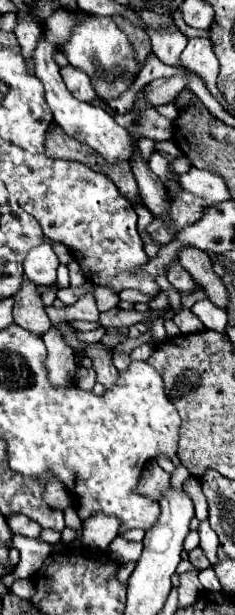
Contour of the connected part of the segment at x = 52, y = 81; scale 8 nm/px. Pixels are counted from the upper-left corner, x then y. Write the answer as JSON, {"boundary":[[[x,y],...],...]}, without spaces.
{"boundary":[[[44,36],[38,38],[38,44],[32,52],[34,72],[36,72],[36,76],[40,76],[44,88],[46,88],[46,102],[48,102],[52,114],[54,114],[54,122],[58,126],[62,126],[68,132],[68,136],[74,136],[74,138],[82,140],[84,144],[94,148],[98,154],[102,154],[110,164],[118,164],[122,160],[128,160],[132,156],[132,144],[130,144],[128,130],[118,126],[114,116],[110,112],[106,112],[104,108],[92,106],[88,102],[80,102],[74,96],[70,96],[70,90],[66,88],[66,84],[60,76],[60,66],[52,58],[54,52],[56,52],[56,48]]]}

